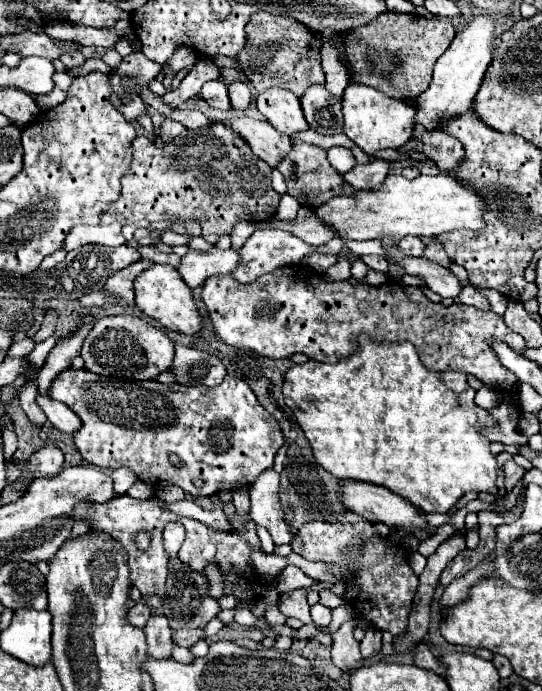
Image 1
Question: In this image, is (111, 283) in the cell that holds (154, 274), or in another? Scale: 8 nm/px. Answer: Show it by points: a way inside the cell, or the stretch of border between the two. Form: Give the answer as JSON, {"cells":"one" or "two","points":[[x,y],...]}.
{"cells":"two","points":[[134,304],[134,280],[136,279],[136,276],[140,274],[142,270],[148,268],[148,266],[152,264],[152,262]]}

